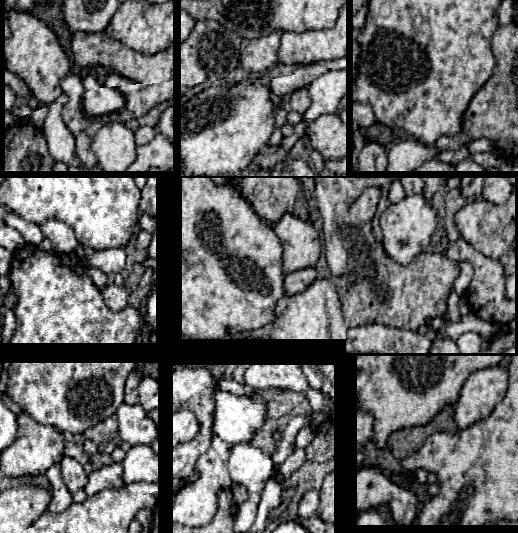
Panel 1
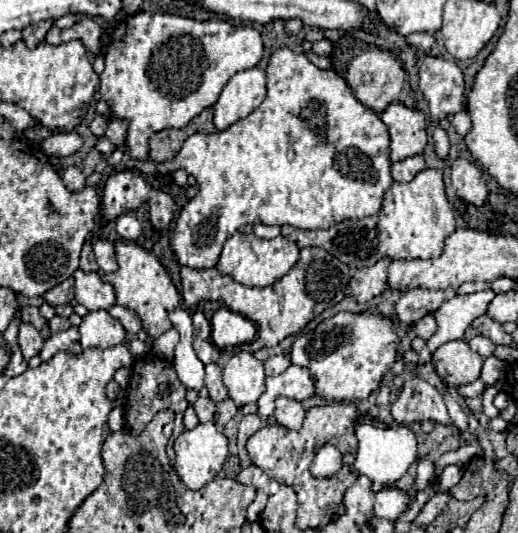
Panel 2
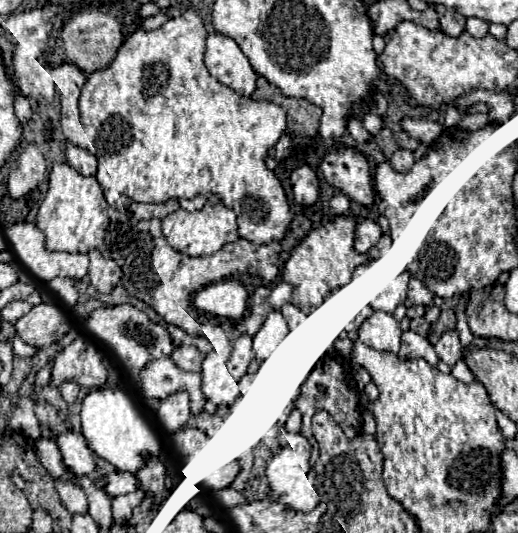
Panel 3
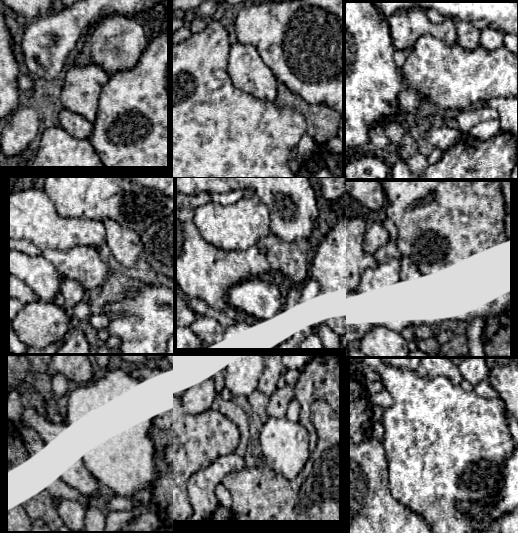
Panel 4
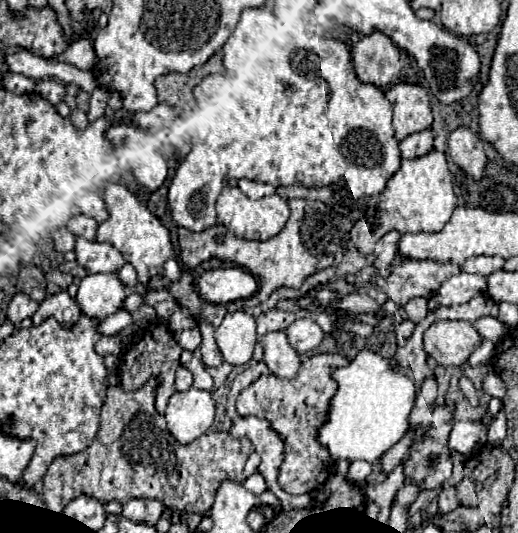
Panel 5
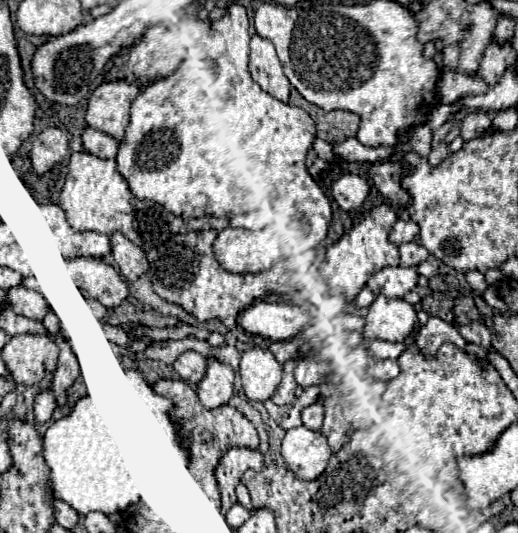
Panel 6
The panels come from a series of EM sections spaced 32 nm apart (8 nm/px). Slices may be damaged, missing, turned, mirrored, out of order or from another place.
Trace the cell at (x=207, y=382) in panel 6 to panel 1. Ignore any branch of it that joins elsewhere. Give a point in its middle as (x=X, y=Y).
(x=496, y=189)

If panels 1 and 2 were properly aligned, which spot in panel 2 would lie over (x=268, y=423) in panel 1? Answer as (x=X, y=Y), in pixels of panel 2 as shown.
(x=414, y=459)

